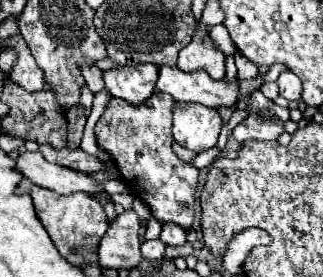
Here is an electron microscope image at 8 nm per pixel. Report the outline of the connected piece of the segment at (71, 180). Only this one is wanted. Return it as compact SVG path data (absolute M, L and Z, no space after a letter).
M22 152L16 160L16 170L30 178L36 186L50 188L58 194L86 192L96 196L98 192L104 192L102 184L94 184L88 174L50 164L40 152Z

